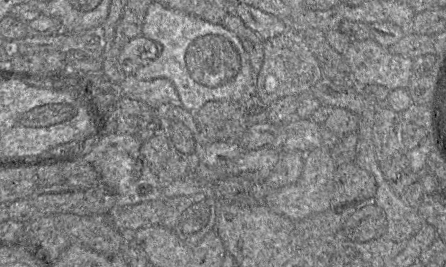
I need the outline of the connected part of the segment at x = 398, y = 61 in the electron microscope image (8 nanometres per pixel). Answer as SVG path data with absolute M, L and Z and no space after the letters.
M372 37L352 40L341 54L350 66L353 82L359 87L377 83L394 90L409 85L414 60L391 52Z

